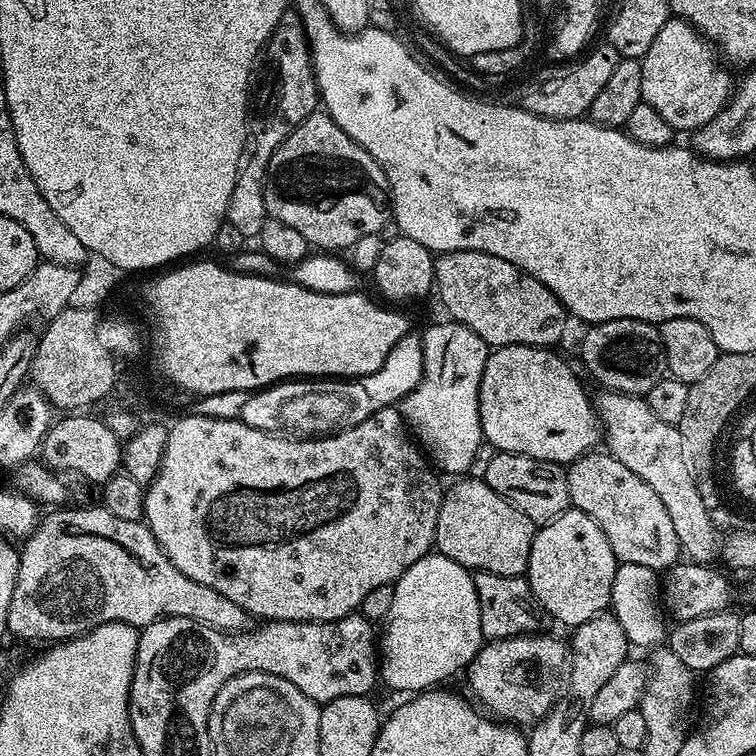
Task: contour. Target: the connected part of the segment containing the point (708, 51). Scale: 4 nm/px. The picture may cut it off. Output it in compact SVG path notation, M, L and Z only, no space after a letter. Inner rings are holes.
M670 18L666 26L658 30L650 50L646 50L639 61L642 66L641 101L658 110L677 133L691 134L706 126L710 118L726 107L734 91L734 79L727 67L720 68L721 61L713 45L699 30L679 18Z

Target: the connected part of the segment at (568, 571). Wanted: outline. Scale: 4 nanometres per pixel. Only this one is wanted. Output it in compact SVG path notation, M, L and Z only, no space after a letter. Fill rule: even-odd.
M569 507L549 524L537 527L526 579L534 598L551 619L553 616L560 624L575 626L590 622L590 618L601 615L611 605L617 563L602 526L590 514Z

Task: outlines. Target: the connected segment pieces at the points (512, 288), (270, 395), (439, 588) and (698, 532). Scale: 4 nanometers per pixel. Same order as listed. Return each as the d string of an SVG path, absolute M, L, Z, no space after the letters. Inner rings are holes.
M474 250L461 252L441 252L435 257L435 291L440 291L440 300L449 317L457 324L465 324L478 338L485 340L493 349L505 348L511 344L528 344L531 348L556 346L564 336L564 327L570 323L570 317L564 311L562 302L538 278L519 272L514 265L498 258L494 254L482 254Z
M293 378L253 391L246 398L246 404L242 406L238 418L246 426L263 432L279 433L281 430L287 430L304 438L316 438L321 434L335 434L341 428L352 428L366 419L373 410L374 407L369 402L360 382L349 382L344 378Z
M435 550L418 558L414 566L410 566L396 579L394 606L390 606L390 614L383 628L382 643L378 648L378 676L394 691L419 694L435 689L439 680L448 680L455 672L463 673L485 643L475 575L454 562L454 558L446 558Z
M597 391L594 407L600 417L602 440L609 456L618 458L622 466L634 470L666 506L670 522L674 522L674 534L678 534L683 555L691 563L711 565L717 559L722 543L721 533L716 533L713 513L702 502L698 486L688 468L688 459L682 446L679 427L660 421L650 410L647 399L621 392ZM713 559L713 560L712 560Z

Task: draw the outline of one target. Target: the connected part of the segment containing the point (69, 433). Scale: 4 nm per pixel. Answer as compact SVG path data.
M68 414L65 420L57 419L44 436L42 460L51 471L57 474L73 472L91 482L95 476L105 476L109 480L122 468L122 441L106 426L103 419L95 420L88 414Z

